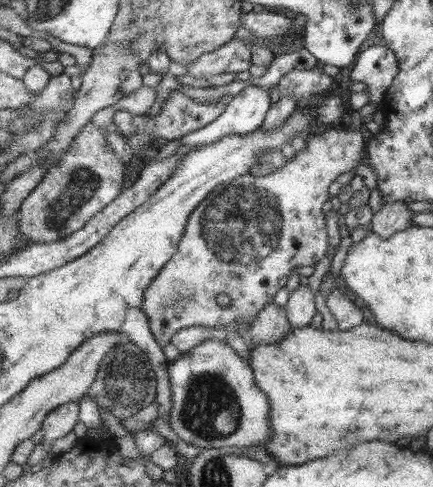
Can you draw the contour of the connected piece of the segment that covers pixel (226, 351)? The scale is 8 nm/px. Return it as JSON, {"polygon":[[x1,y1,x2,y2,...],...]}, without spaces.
{"polygon":[[208,339,172,361,173,408,169,423,184,442,195,447,266,446,275,437,272,399,258,385,255,368,222,339]]}

